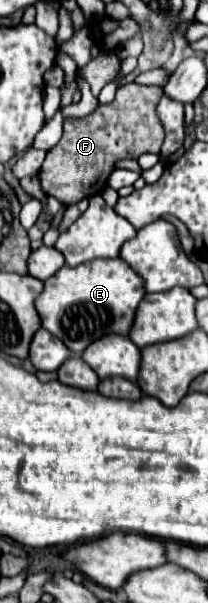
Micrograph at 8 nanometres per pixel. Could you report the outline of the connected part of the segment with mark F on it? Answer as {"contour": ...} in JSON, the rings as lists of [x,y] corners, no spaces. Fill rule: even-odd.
{"contour":[[[128,83],[116,91],[116,99],[110,105],[100,105],[82,119],[64,121],[62,141],[48,151],[40,169],[44,193],[56,197],[64,205],[72,205],[100,193],[116,161],[126,157],[138,159],[142,153],[160,153],[164,141],[164,127],[156,115],[160,95],[164,93],[158,85]]]}

